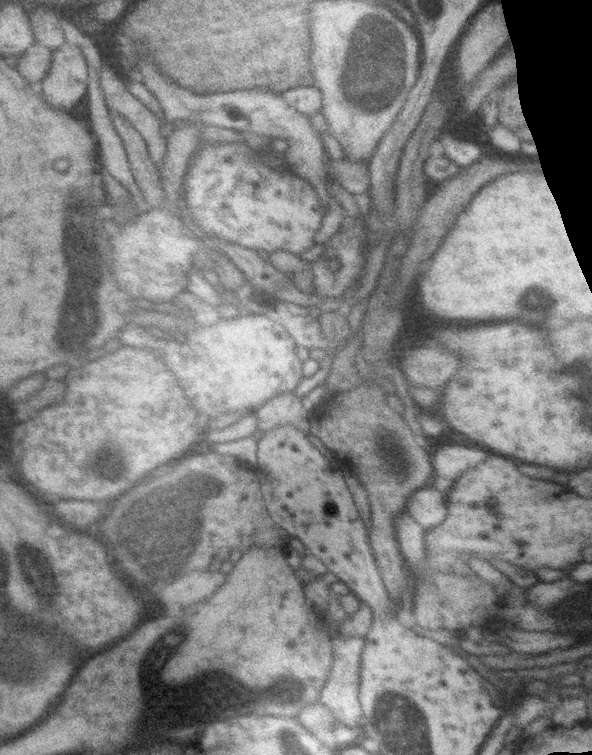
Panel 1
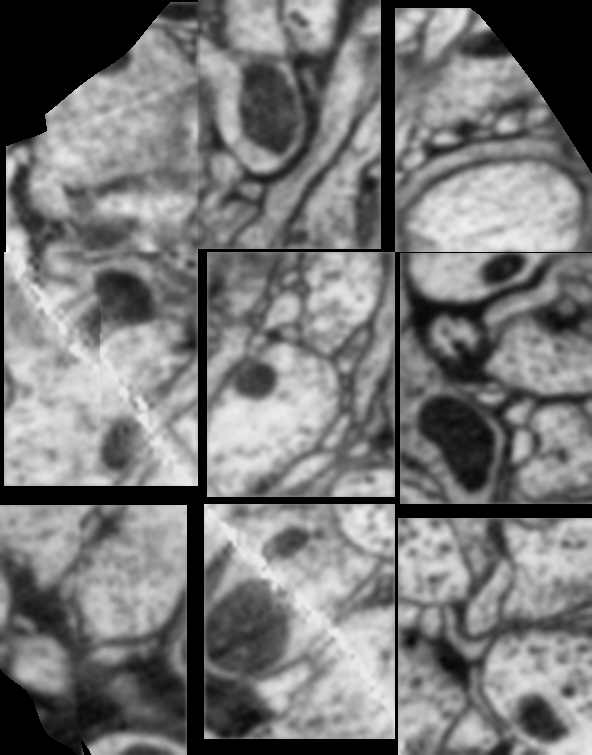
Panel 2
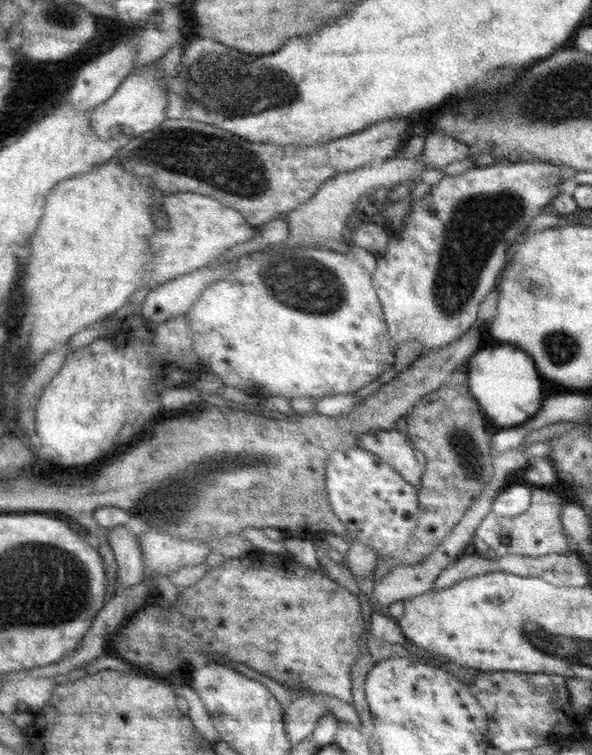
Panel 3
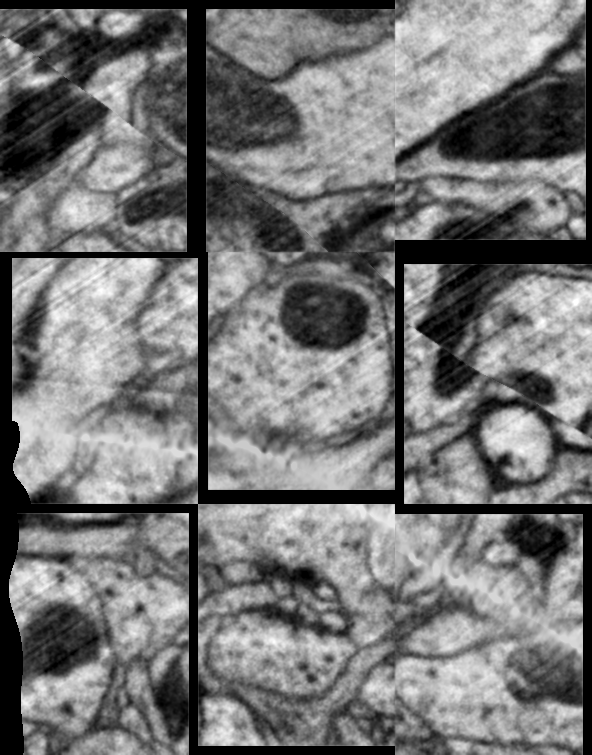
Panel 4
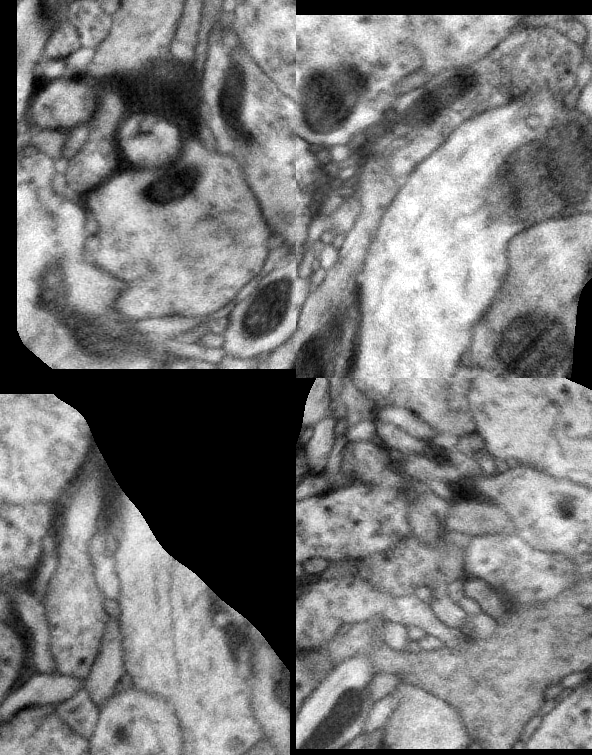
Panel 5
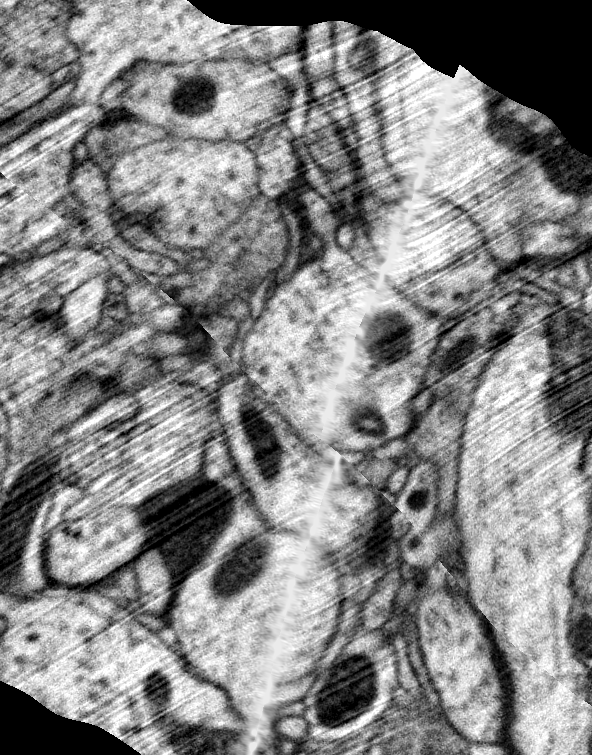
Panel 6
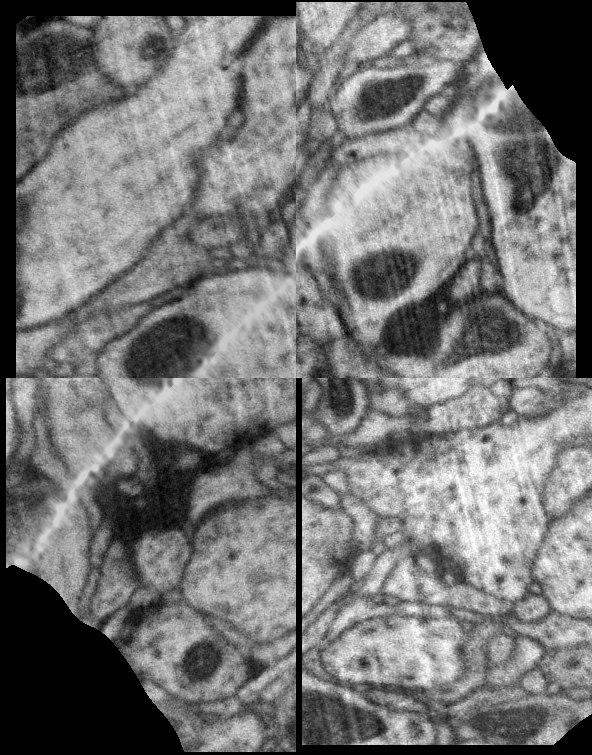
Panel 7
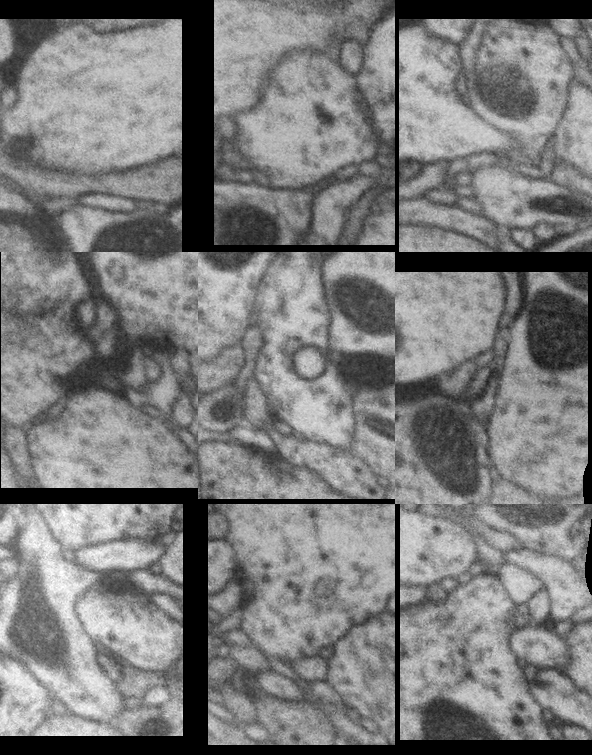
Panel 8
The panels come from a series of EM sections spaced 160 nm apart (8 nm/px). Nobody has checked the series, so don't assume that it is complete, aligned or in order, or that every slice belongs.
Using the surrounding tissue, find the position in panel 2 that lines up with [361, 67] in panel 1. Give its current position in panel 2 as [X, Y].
[260, 108]

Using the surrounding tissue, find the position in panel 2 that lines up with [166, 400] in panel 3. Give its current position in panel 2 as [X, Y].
[178, 573]

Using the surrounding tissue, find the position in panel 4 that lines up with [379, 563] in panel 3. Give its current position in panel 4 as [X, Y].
[391, 609]

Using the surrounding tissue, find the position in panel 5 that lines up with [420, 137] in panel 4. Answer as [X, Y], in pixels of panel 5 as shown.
[357, 291]

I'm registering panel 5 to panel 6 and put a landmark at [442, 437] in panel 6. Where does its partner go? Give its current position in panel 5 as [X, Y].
[401, 160]

